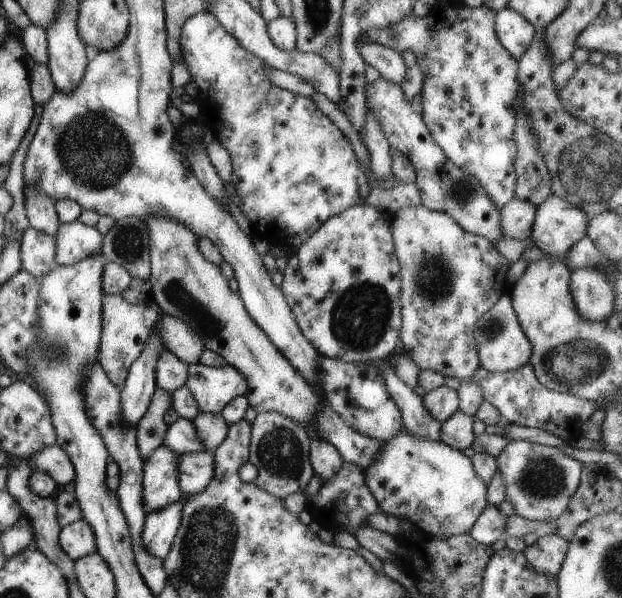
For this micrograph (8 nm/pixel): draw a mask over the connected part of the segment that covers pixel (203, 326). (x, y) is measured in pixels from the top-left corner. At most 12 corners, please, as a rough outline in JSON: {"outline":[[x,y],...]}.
{"outline":[[142,219],[153,300],[296,421],[324,401],[248,315],[197,237]]}

